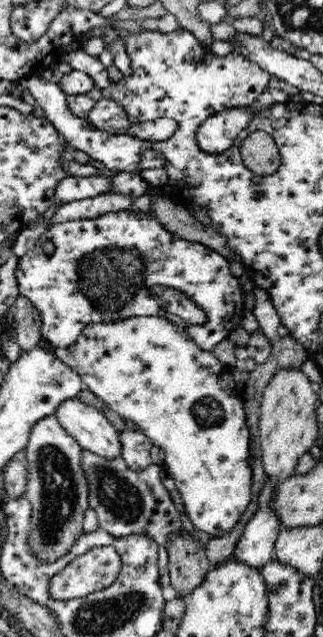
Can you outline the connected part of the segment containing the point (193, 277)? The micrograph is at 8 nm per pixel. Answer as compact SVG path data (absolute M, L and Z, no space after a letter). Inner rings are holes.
M128 208L116 212L100 214L95 219L67 220L61 223L54 223L40 235L40 239L33 249L28 250L26 254L19 257L16 276L19 295L27 297L30 300L30 303L35 307L37 313L39 313L39 316L41 317L41 337L49 343L53 349L70 347L70 344L75 343L75 340L78 339L79 335L82 335L82 331L84 331L84 327L86 327L88 323L114 323L115 320L122 320L134 316L160 316L174 322L176 326L184 328L186 333L198 344L198 347L201 347L204 351L211 352L212 349L214 349L220 341L226 339L236 327L241 326L242 317L244 317L245 313L248 311L248 309L244 307L245 292L242 290L240 282L238 282L239 278L232 275L232 271L228 266L227 258L220 255L217 251L206 247L204 244L174 236L173 233L170 233L170 231L162 226L162 223L158 221L158 218L156 218L150 210L137 213L132 212L132 210ZM46 241L53 241L53 245L55 246L54 253L50 253L50 255L43 250ZM154 285L171 287L172 289L177 289L178 291L185 293L196 305L199 305L204 311L206 311L207 320L205 321L205 324L188 324L184 322L182 318L164 310L164 308L160 306L158 298L150 294L150 289L152 289Z

